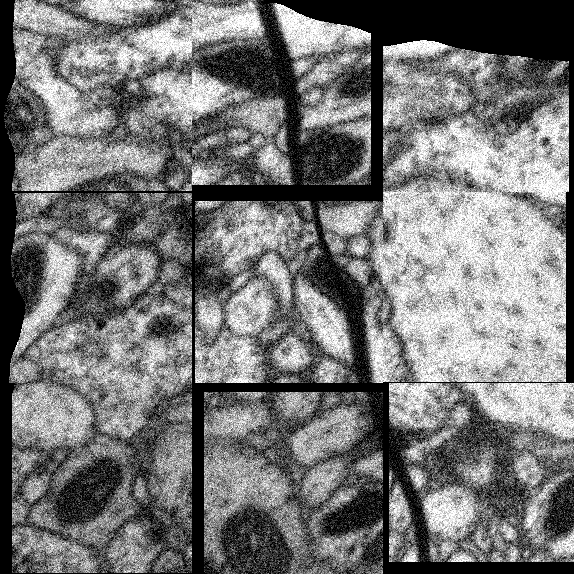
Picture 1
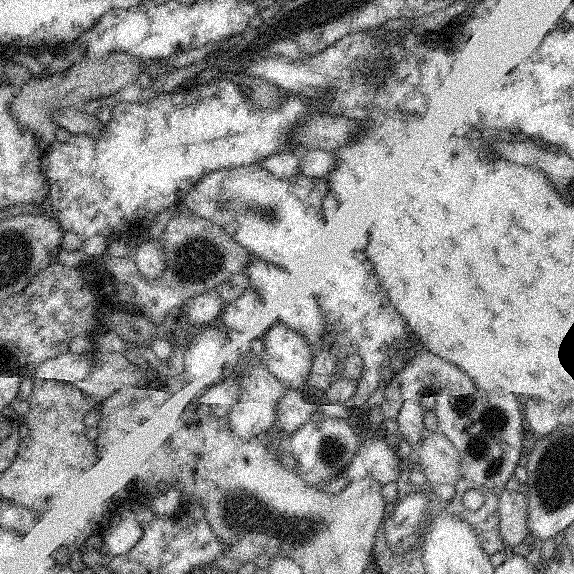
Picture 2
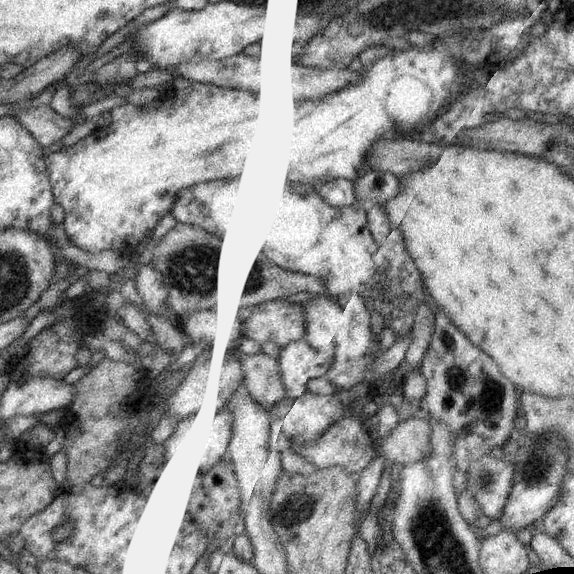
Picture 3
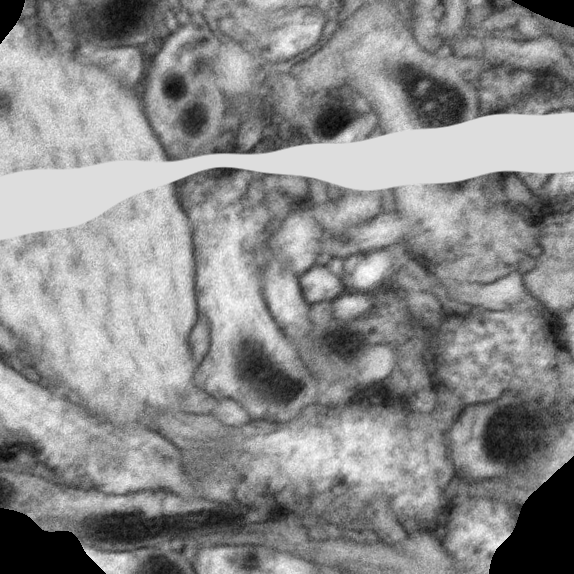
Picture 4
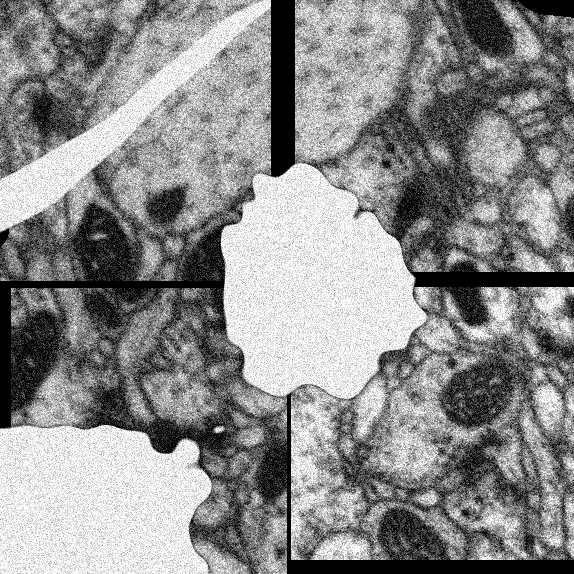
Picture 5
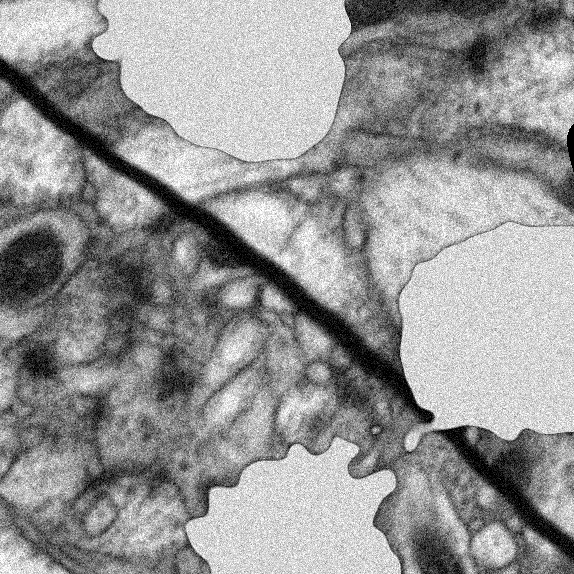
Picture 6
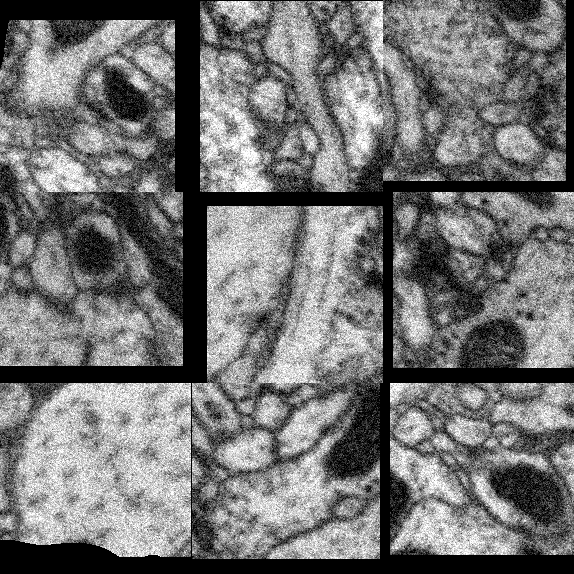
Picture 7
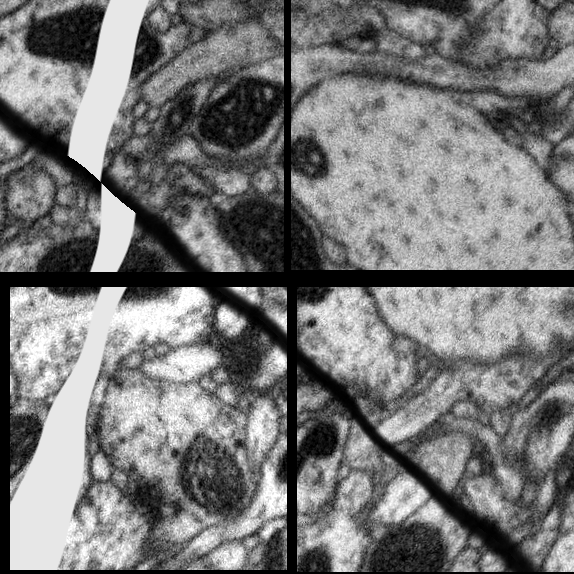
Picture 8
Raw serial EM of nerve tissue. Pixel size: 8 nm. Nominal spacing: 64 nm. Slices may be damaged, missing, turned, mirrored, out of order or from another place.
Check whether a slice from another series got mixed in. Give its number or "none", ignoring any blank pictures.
none

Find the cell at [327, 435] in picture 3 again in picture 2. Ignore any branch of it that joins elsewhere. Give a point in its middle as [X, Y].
[375, 458]

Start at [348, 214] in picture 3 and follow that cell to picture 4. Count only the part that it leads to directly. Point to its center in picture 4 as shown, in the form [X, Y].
[245, 357]

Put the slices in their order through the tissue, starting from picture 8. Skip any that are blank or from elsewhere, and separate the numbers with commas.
8, 5, 1, 7, 4, 2, 6, 3

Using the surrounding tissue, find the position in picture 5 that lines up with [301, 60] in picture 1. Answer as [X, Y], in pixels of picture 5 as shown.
[3, 255]

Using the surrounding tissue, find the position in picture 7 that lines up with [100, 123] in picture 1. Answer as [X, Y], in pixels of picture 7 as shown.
[323, 7]

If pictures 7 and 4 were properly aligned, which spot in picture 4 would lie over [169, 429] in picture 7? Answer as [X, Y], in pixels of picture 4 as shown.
[92, 295]

